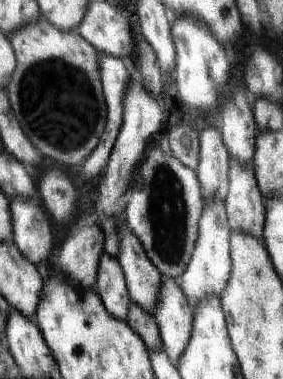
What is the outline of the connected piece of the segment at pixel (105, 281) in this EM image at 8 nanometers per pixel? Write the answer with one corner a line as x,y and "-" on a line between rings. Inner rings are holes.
105,252
101,255
98,264
95,292
113,318
126,322
131,300
124,272
117,258

